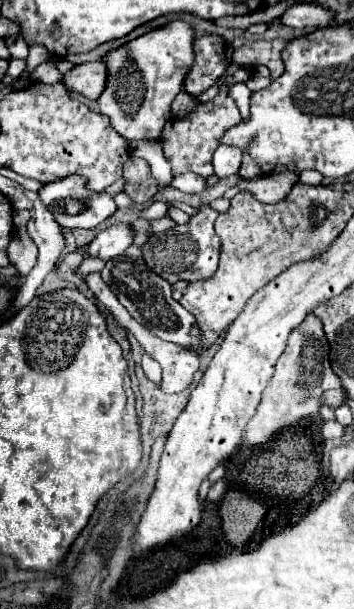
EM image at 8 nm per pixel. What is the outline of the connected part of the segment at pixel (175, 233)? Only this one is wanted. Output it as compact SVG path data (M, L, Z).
M202 204L198 214L190 218L188 224L176 226L164 234L152 234L148 242L142 246L142 256L144 262L166 282L176 284L180 280L184 282L196 282L196 280L206 280L214 276L214 270L218 268L218 248L220 248L220 238L214 232L214 220L216 212Z

